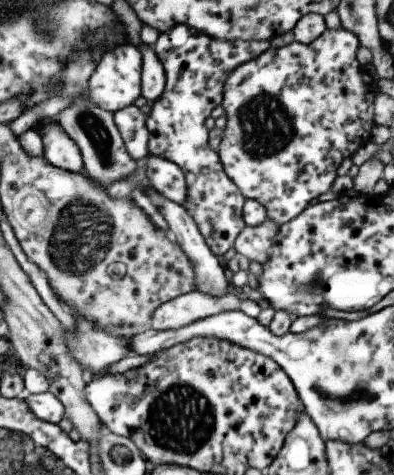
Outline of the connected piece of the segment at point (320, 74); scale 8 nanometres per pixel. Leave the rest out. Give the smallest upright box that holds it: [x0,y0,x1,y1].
[218,29,376,226]

